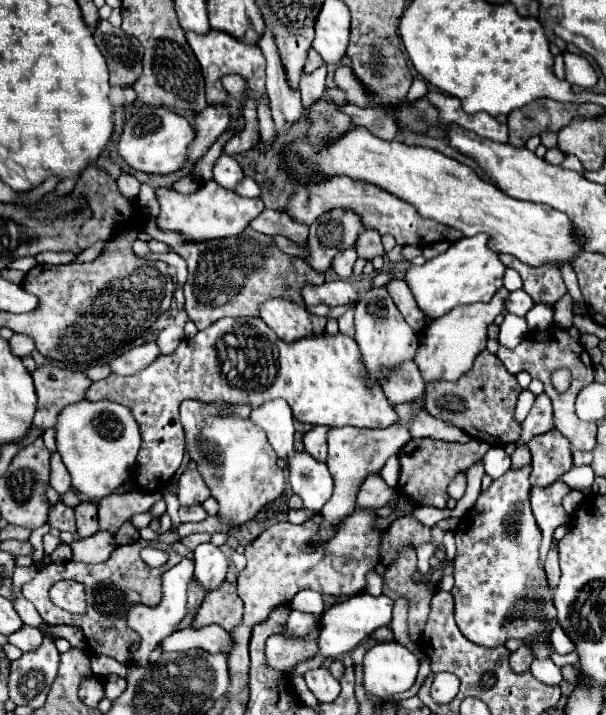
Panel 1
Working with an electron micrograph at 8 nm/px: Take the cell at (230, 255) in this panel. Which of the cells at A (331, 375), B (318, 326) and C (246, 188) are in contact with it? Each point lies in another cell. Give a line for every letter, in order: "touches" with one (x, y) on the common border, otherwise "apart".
A: touches (229, 317)
B: touches (281, 298)
C: apart

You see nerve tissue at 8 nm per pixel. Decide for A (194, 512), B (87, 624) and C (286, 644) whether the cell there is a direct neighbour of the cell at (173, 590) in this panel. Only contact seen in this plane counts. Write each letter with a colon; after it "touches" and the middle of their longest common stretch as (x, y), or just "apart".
A: apart
B: touches (146, 605)
C: apart

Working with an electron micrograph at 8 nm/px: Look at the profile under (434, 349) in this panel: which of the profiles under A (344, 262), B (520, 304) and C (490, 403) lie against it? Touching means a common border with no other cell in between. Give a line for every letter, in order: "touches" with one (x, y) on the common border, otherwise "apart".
A: apart
B: touches (505, 301)
C: touches (461, 375)

